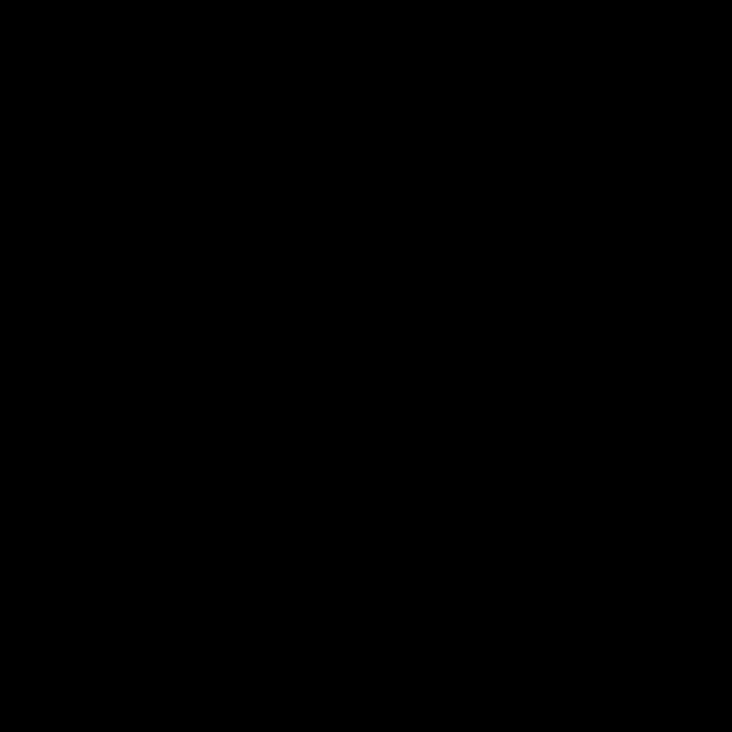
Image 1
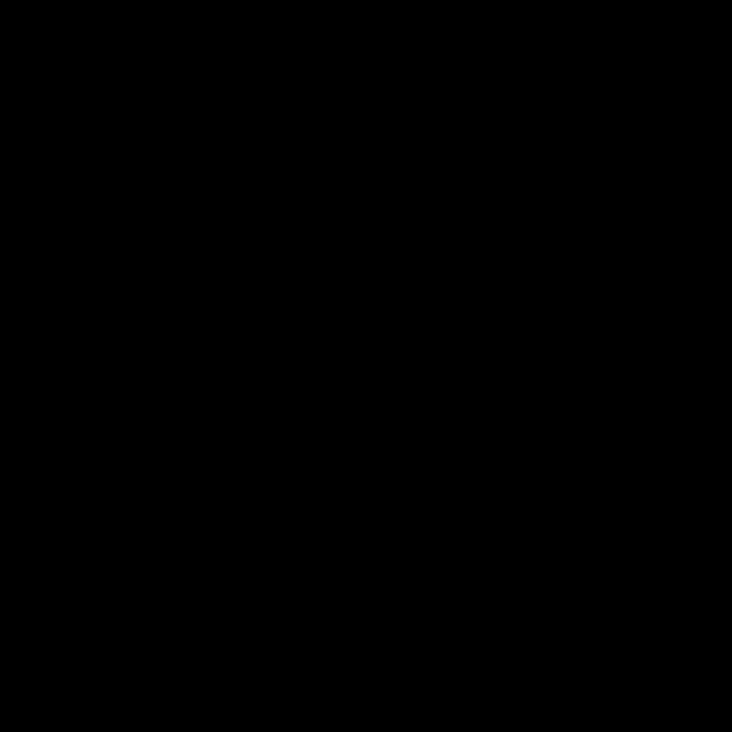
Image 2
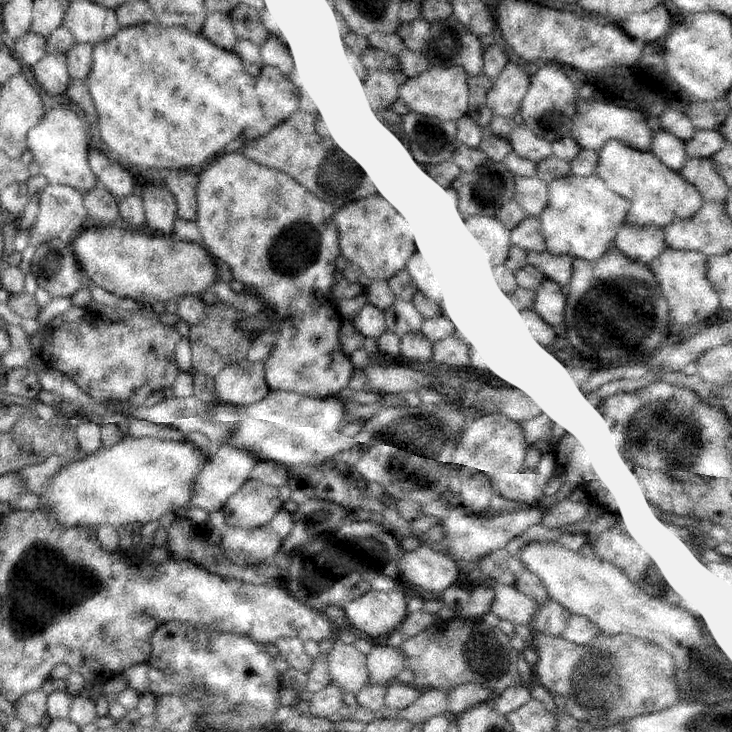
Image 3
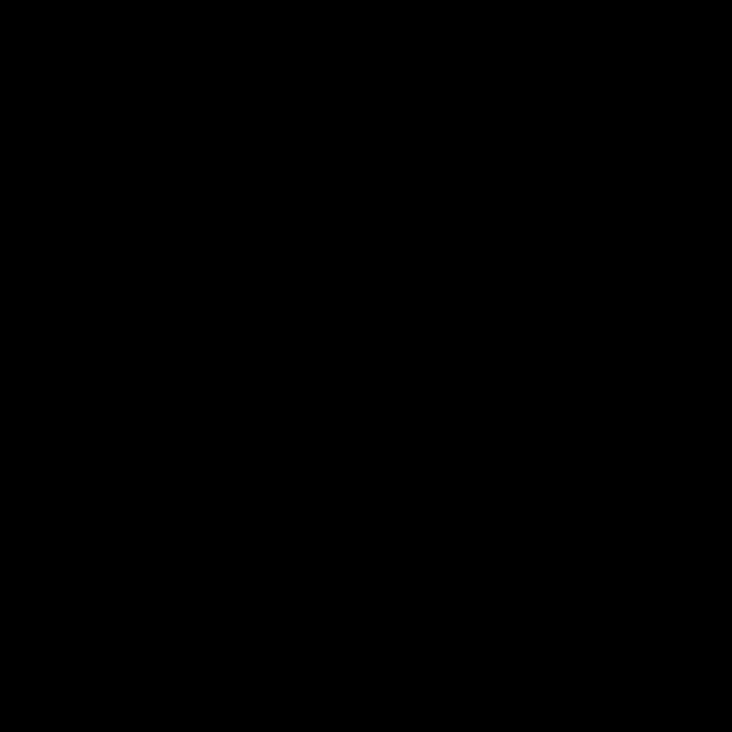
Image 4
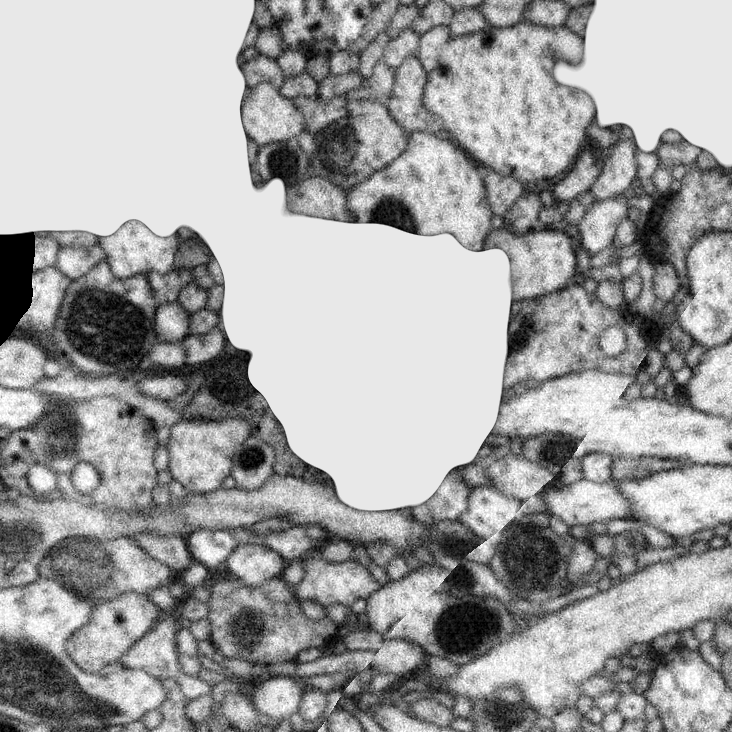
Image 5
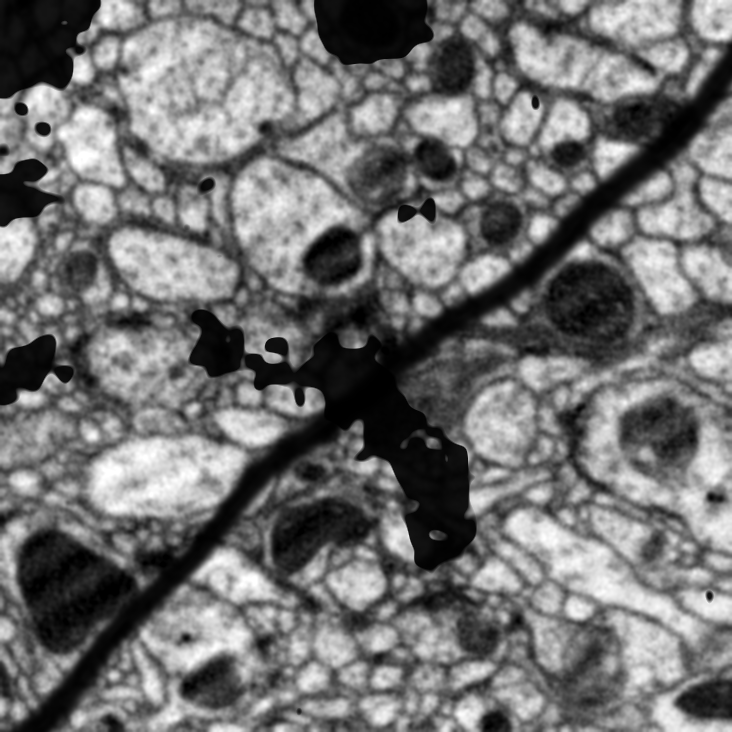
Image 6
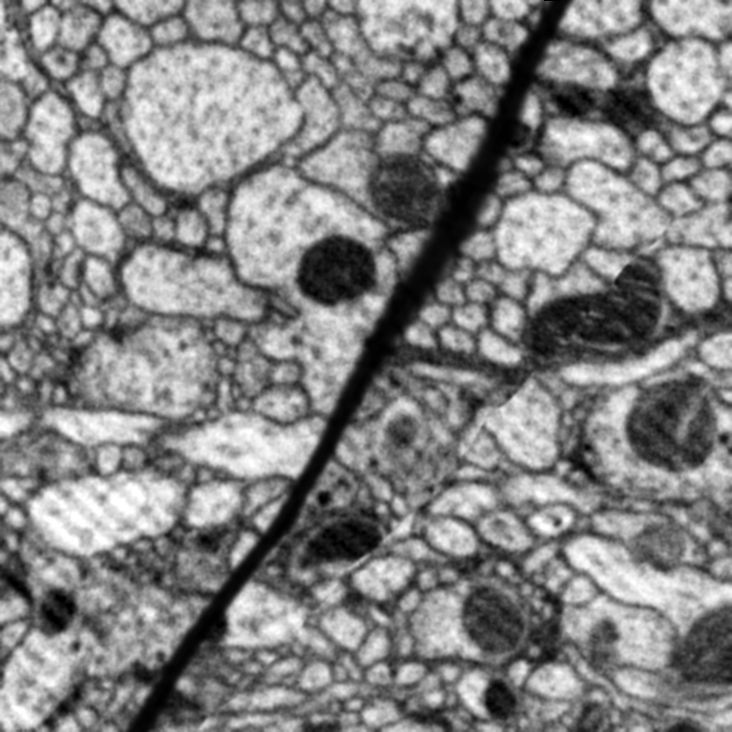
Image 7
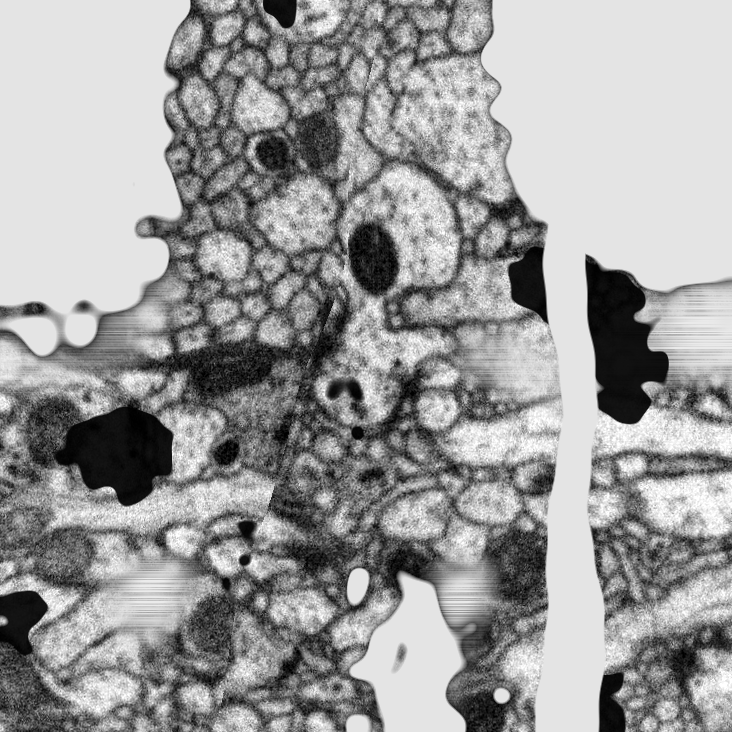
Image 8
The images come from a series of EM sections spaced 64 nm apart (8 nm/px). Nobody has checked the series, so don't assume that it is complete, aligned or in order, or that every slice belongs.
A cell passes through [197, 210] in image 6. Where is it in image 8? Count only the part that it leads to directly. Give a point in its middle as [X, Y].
[492, 240]

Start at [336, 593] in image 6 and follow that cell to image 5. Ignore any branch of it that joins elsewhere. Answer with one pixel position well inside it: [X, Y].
[328, 583]

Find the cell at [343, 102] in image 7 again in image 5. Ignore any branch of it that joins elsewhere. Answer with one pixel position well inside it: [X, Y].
[377, 86]

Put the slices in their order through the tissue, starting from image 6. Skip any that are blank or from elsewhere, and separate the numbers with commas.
6, 3, 7, 8, 5

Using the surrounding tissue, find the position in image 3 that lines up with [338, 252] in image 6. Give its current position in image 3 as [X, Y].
[298, 243]

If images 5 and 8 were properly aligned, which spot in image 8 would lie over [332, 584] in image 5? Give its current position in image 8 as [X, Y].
[291, 611]

